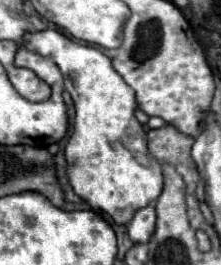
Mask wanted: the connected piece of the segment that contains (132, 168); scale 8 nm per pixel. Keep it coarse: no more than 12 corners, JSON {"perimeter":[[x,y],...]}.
{"perimeter":[[59,30],[49,56],[75,104],[67,178],[115,224],[163,190],[135,92]]}

